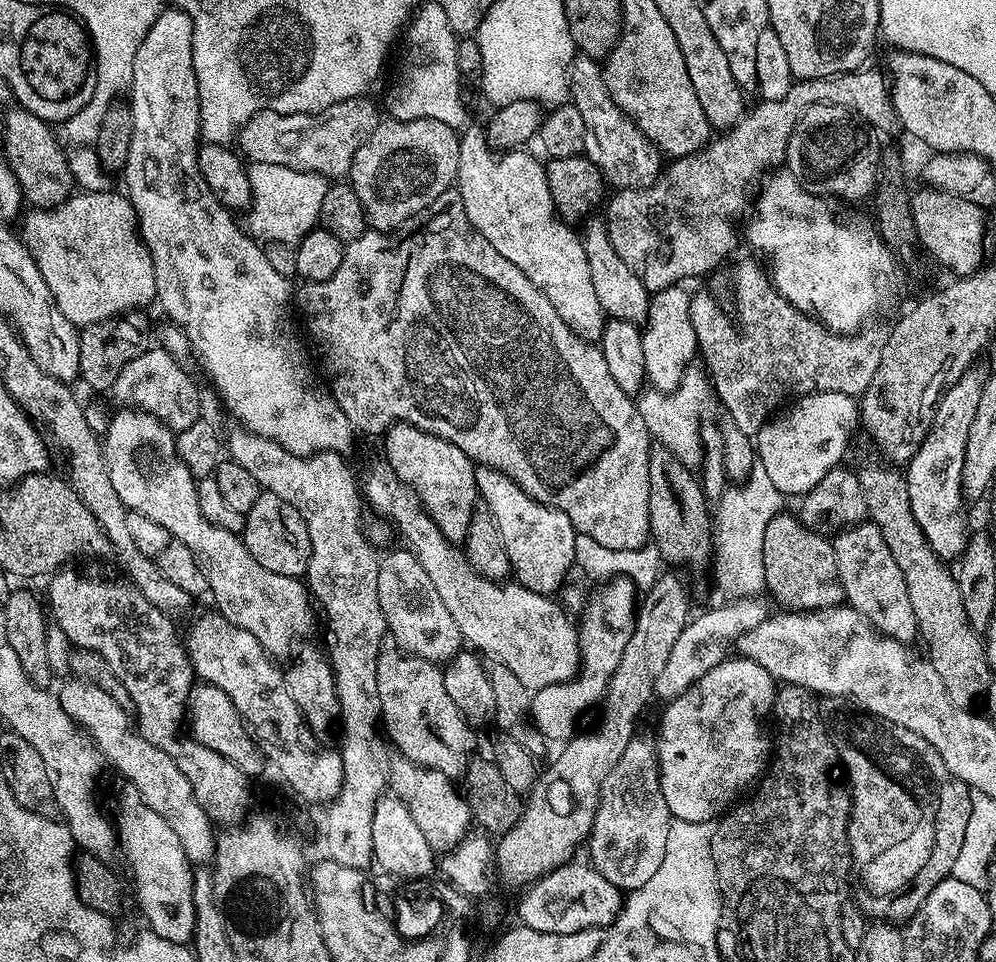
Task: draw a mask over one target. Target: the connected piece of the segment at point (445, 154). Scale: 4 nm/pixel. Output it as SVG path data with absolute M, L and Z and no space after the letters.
M384 118L376 125L370 138L360 148L352 164L350 183L362 202L369 225L378 232L390 232L405 224L414 214L434 202L447 188L456 183L460 136L457 129L446 126L446 122L434 122L430 118L421 120L393 120Z

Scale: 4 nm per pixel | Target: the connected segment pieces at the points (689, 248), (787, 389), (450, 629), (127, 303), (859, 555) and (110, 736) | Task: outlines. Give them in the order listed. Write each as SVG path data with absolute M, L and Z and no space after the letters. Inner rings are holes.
M872 66L865 67L858 72L843 72L837 76L830 76L828 78L814 78L813 80L796 80L790 90L786 90L786 94L778 100L764 100L756 109L745 111L744 117L733 124L731 128L721 131L716 139L704 145L700 151L690 154L689 156L678 156L671 161L672 164L663 171L663 174L656 177L651 184L643 185L639 188L621 188L615 193L616 197L612 201L609 199L608 216L606 215L606 223L608 226L608 233L610 234L610 242L614 242L614 250L618 250L618 254L622 258L622 262L626 262L626 266L630 266L630 270L634 270L634 274L638 274L638 278L642 278L642 282L648 287L649 293L661 292L663 288L670 288L679 285L681 282L688 282L691 276L704 276L707 272L712 271L718 267L728 255L736 248L736 236L738 240L738 228L736 232L736 219L740 215L743 217L750 208L750 197L752 192L752 180L759 181L761 179L760 171L763 168L767 170L775 169L777 166L785 163L784 155L786 154L786 146L790 142L790 134L794 134L794 126L798 126L798 122L802 118L802 114L806 114L806 110L815 104L829 104L830 106L838 106L844 108L847 112L858 114L859 119L865 125L871 126L877 133L897 131L898 121L896 118L896 111L892 105L892 93L890 91L889 81L886 79L883 71L875 72Z
M744 260L737 266L732 276L732 288L736 291L736 316L740 319L740 328L712 296L693 295L690 308L699 355L708 356L710 379L719 403L724 403L732 419L731 427L749 438L755 437L781 407L779 404L783 400L791 401L793 398L808 396L811 392L841 392L847 396L863 397L880 365L879 343L875 344L865 334L841 334L824 327L815 316L808 316L782 298L782 294L778 294L772 285L769 273L765 269L763 272L752 260Z
M411 551L392 552L380 561L378 570L378 602L388 623L388 632L397 640L405 653L429 660L431 664L443 666L462 651L460 631L450 610L442 602L430 574L422 570L418 558Z
M109 190L80 192L56 208L31 209L23 215L20 237L35 260L62 314L77 328L90 327L140 310L156 297L156 274L148 247L140 236L137 214L125 193Z
M871 522L853 524L835 533L832 545L834 558L838 558L838 574L847 607L862 614L883 636L905 646L911 645L911 640L915 641L918 636L914 606L910 606L902 570L898 570L898 562L894 562L894 554L890 554L890 546L886 546L880 527Z
M72 678L69 684L58 689L58 695L62 710L66 710L66 714L70 714L70 718L91 735L105 761L111 767L113 764L125 776L123 779L133 784L138 794L142 794L142 802L146 802L146 806L150 806L150 810L159 814L166 821L166 826L174 830L178 842L182 842L182 850L189 864L207 865L215 857L218 832L206 810L198 806L198 798L194 798L194 790L190 782L186 782L186 774L174 766L174 758L170 758L170 754L162 754L158 746L140 735L129 711L118 706L118 702L114 702L106 690L100 690L85 680Z

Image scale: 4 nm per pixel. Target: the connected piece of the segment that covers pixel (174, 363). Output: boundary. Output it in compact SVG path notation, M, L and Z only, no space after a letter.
M149 347L148 351L124 367L122 374L118 376L114 395L121 400L121 405L150 413L177 434L185 432L187 428L194 426L196 420L201 419L202 412L200 392L184 366L163 348Z

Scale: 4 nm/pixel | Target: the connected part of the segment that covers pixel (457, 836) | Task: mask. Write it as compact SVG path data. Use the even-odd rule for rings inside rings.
M396 758L388 765L386 784L391 795L399 798L400 803L406 806L406 810L410 812L410 818L414 818L414 822L418 824L418 830L422 830L426 842L437 853L451 852L469 835L468 827L473 827L474 824L472 811L468 808L467 799L461 793L460 796L456 793L456 788L452 785L455 783L449 777L418 766L409 760Z

